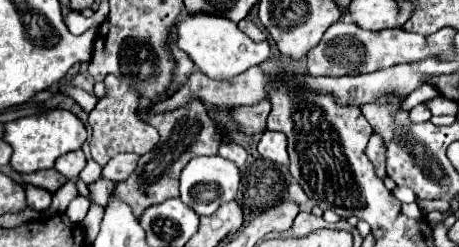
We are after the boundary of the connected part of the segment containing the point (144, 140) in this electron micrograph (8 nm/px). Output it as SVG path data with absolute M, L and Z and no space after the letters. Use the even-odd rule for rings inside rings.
M108 75L104 79L108 97L100 99L96 109L88 115L88 123L92 127L92 137L90 137L90 151L94 161L100 165L106 165L114 155L118 153L136 153L140 156L150 152L160 141L158 131L138 119L138 103L140 95L134 91L134 87L122 83L116 75Z

